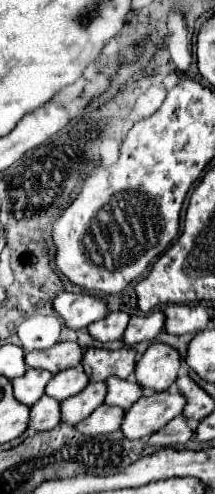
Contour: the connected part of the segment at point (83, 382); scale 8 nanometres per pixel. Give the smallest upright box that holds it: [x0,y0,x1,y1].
[46,367,90,401]

